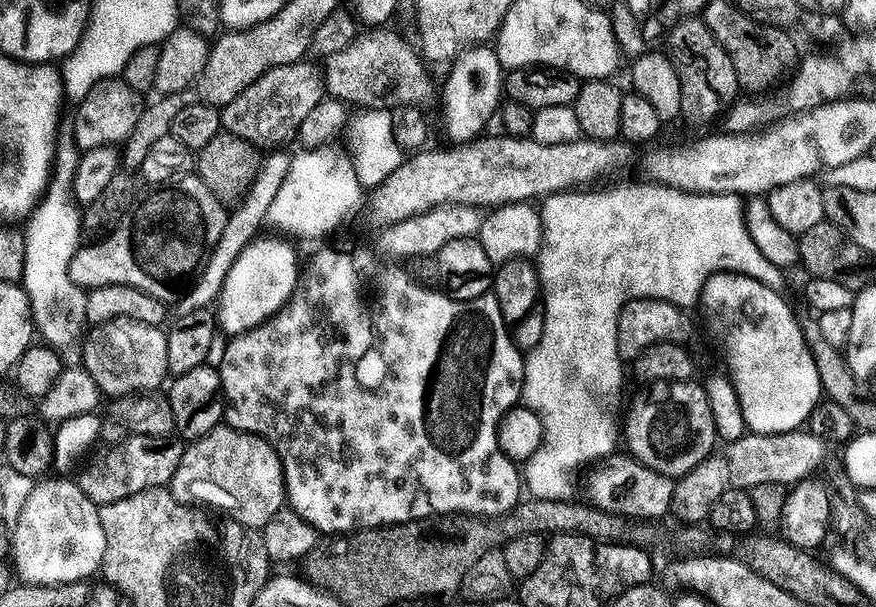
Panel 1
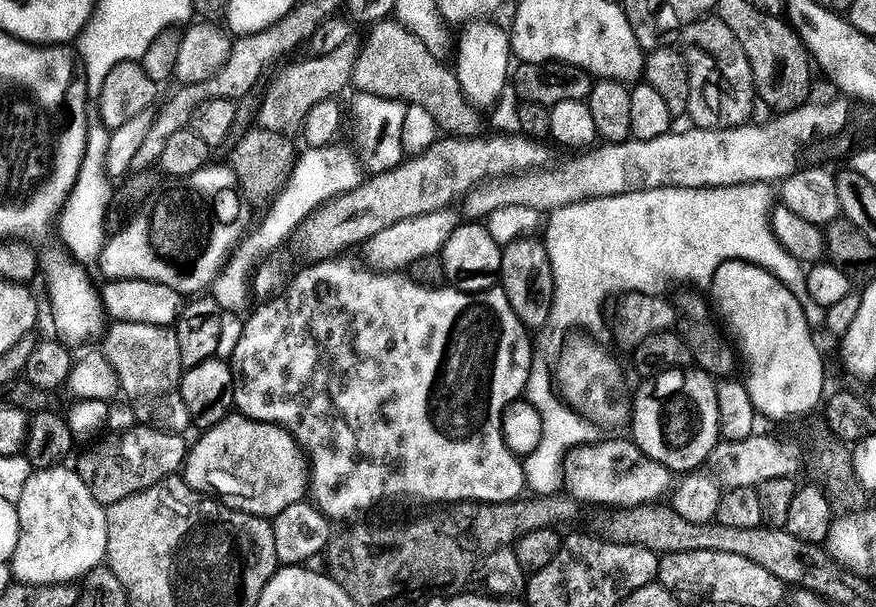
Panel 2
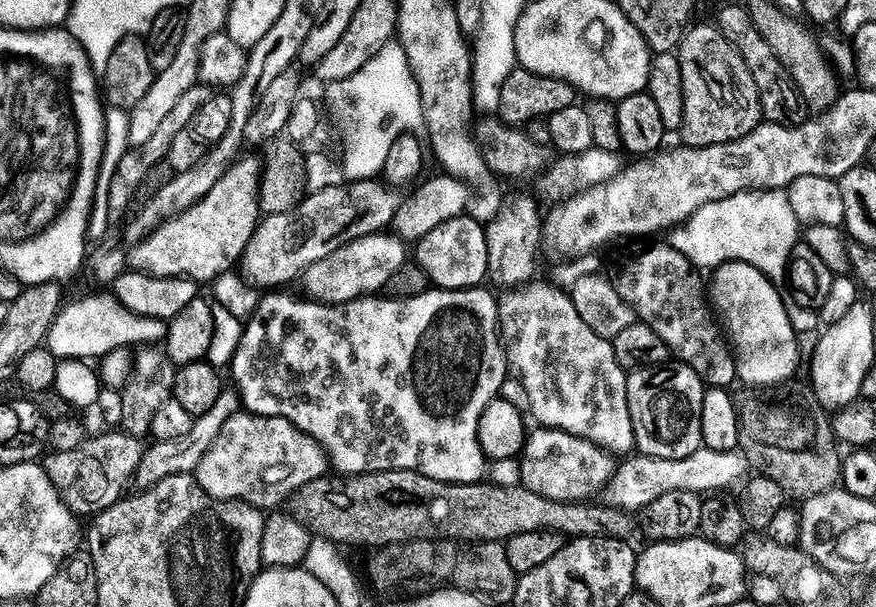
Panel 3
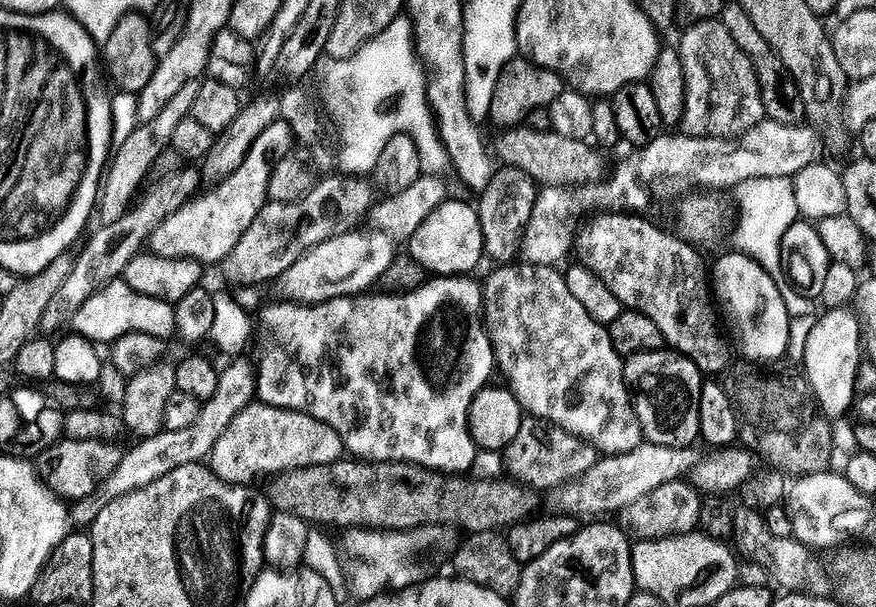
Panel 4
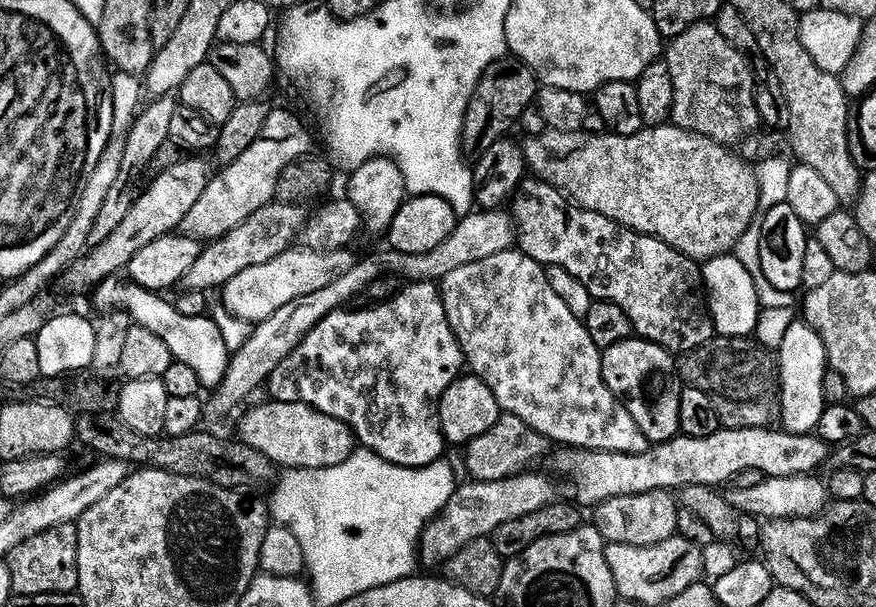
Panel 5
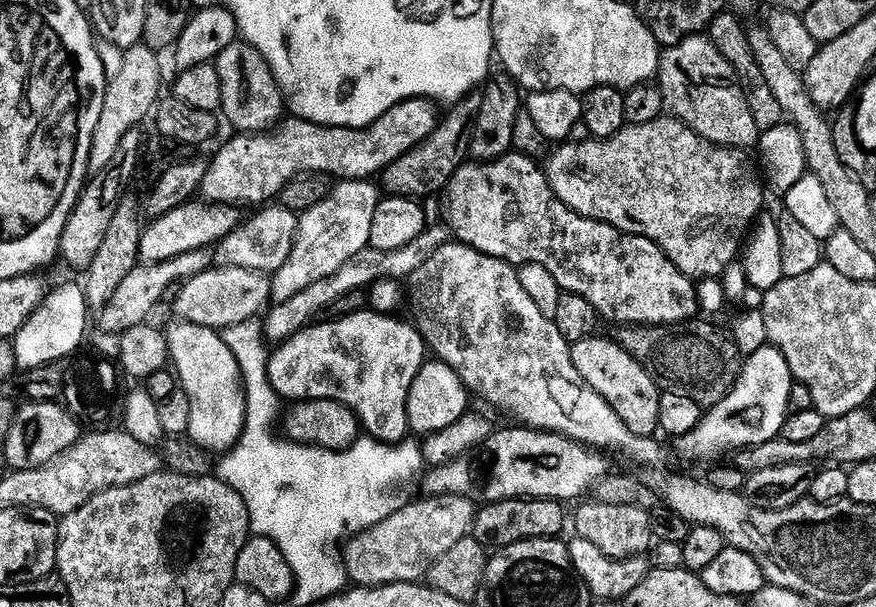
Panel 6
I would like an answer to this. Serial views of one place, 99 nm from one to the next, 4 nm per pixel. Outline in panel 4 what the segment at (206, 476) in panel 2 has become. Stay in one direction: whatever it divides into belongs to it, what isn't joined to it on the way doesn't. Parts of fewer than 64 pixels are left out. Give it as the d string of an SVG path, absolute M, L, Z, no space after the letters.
M253 402L248 408L242 410L240 414L232 422L230 426L226 427L226 432L219 438L217 444L214 446L210 455L210 467L214 475L220 480L225 480L226 483L236 486L241 482L252 482L255 476L268 476L267 478L275 478L282 472L293 472L299 468L309 468L310 466L326 466L327 464L334 464L339 460L345 459L346 449L344 446L344 439L340 437L340 433L332 427L331 424L322 422L318 418L313 416L307 416L304 412L291 412L285 408L275 408L269 404L261 404L259 402Z

